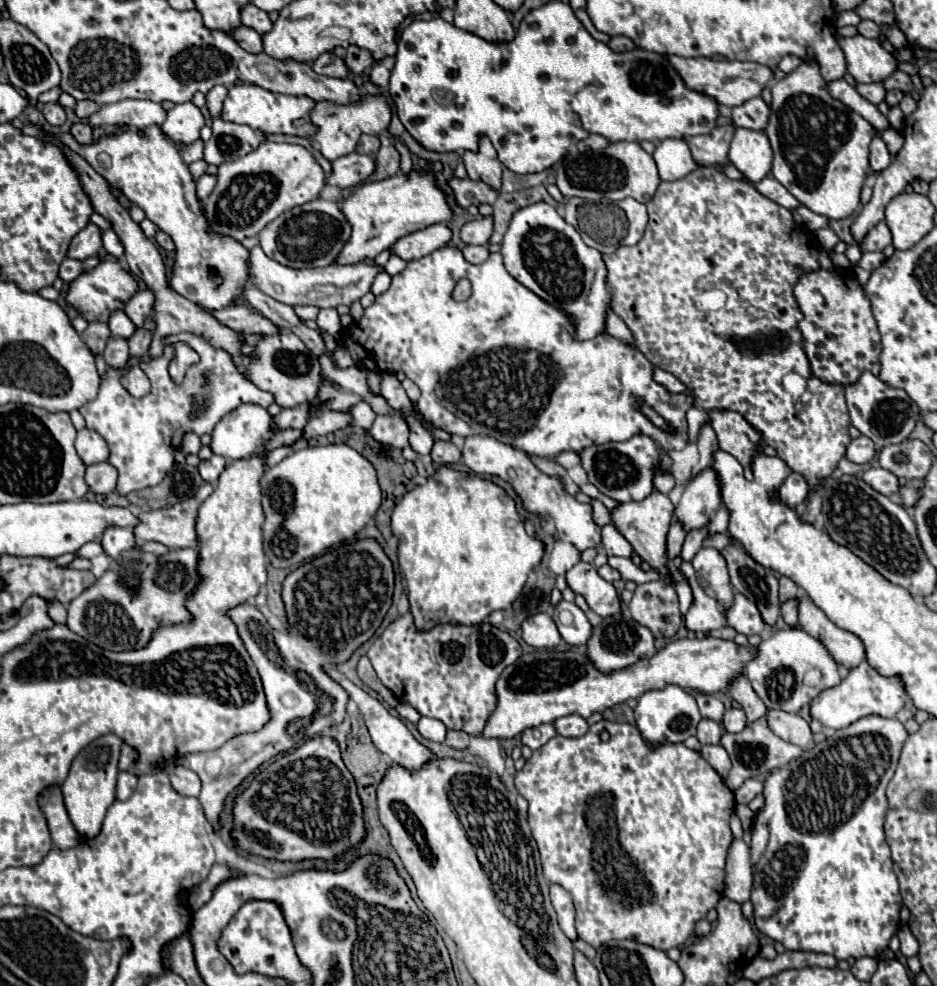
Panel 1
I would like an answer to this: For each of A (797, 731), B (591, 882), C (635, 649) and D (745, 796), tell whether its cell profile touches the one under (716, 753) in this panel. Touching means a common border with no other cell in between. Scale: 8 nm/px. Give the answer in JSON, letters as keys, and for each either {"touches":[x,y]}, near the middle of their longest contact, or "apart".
{"A":"apart","B":{"touches":[710,765]},"C":"apart","D":"apart"}

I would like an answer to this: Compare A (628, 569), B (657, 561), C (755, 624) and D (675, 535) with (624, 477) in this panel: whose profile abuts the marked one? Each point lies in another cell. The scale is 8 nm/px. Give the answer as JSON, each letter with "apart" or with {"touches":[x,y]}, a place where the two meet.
{"A":"apart","B":{"touches":[637,500]},"C":"apart","D":"apart"}

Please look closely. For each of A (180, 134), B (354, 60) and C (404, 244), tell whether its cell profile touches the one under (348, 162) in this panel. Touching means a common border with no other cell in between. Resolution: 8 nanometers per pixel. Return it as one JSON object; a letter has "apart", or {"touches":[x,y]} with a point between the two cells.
{"A":"apart","B":"apart","C":"apart"}

